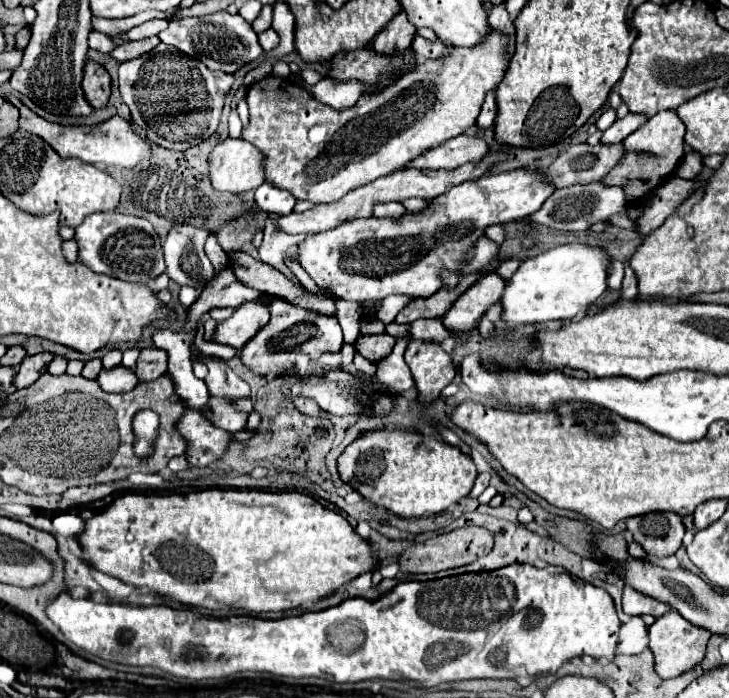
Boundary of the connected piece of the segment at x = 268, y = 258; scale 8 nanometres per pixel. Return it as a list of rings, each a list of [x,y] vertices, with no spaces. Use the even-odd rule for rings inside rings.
[[[267,218],[263,241],[258,249],[260,260],[282,272],[293,283],[299,283],[297,277],[285,265],[284,257],[285,254],[296,254],[299,243],[304,239],[304,234],[290,235],[277,230],[271,219]]]

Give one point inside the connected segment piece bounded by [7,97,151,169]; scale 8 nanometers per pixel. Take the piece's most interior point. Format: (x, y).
(114, 143)

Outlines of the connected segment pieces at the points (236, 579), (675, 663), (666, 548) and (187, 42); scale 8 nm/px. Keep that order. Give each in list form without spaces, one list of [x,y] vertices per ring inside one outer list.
[[[201,489],[201,491],[191,491],[191,493],[127,493],[119,499],[115,499],[103,513],[93,515],[85,523],[85,529],[79,535],[79,545],[81,545],[89,565],[93,569],[107,573],[123,583],[157,593],[157,583],[203,581],[203,583],[195,583],[195,591],[191,591],[191,595],[187,595],[187,599],[191,599],[191,605],[207,607],[207,609],[239,609],[241,607],[251,613],[289,611],[289,609],[301,607],[303,603],[317,601],[317,599],[337,591],[341,585],[355,579],[357,575],[361,575],[365,571],[373,571],[377,567],[377,561],[371,557],[369,543],[355,533],[355,529],[347,523],[347,519],[343,515],[339,515],[331,509],[325,509],[317,499],[313,499],[311,495],[305,495],[305,493],[269,493],[269,491],[253,491],[253,489],[245,489],[245,491]]]
[[[671,609],[667,615],[659,617],[649,627],[649,647],[655,655],[655,673],[661,679],[671,679],[691,667],[695,667],[705,655],[705,647],[707,647],[709,637],[711,637],[709,631],[703,631],[701,627],[687,623],[675,609]]]
[[[647,513],[629,517],[627,531],[633,535],[647,555],[669,557],[681,547],[685,527],[677,513]]]
[[[219,11],[203,17],[173,19],[169,21],[169,29],[163,31],[163,43],[177,47],[189,57],[201,59],[207,65],[207,69],[211,71],[221,69],[223,73],[235,73],[245,63],[259,59],[259,55],[263,53],[253,27],[247,21],[243,21],[239,15],[229,15],[227,11]]]

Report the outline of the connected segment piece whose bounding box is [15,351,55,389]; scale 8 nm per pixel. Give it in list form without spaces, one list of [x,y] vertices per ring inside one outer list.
[[[43,351],[43,353],[37,353],[37,355],[29,355],[23,359],[23,363],[19,365],[19,371],[17,371],[17,377],[15,377],[15,385],[17,389],[23,389],[31,383],[35,383],[49,367],[51,359],[55,355],[49,353],[49,351]]]

